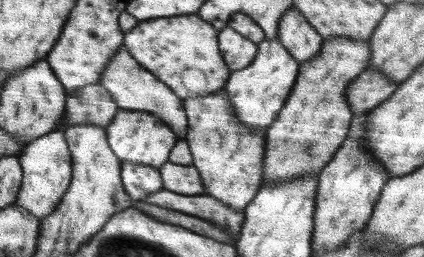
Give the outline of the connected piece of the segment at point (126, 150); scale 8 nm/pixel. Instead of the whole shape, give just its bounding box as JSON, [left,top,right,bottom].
[107,108,179,168]

